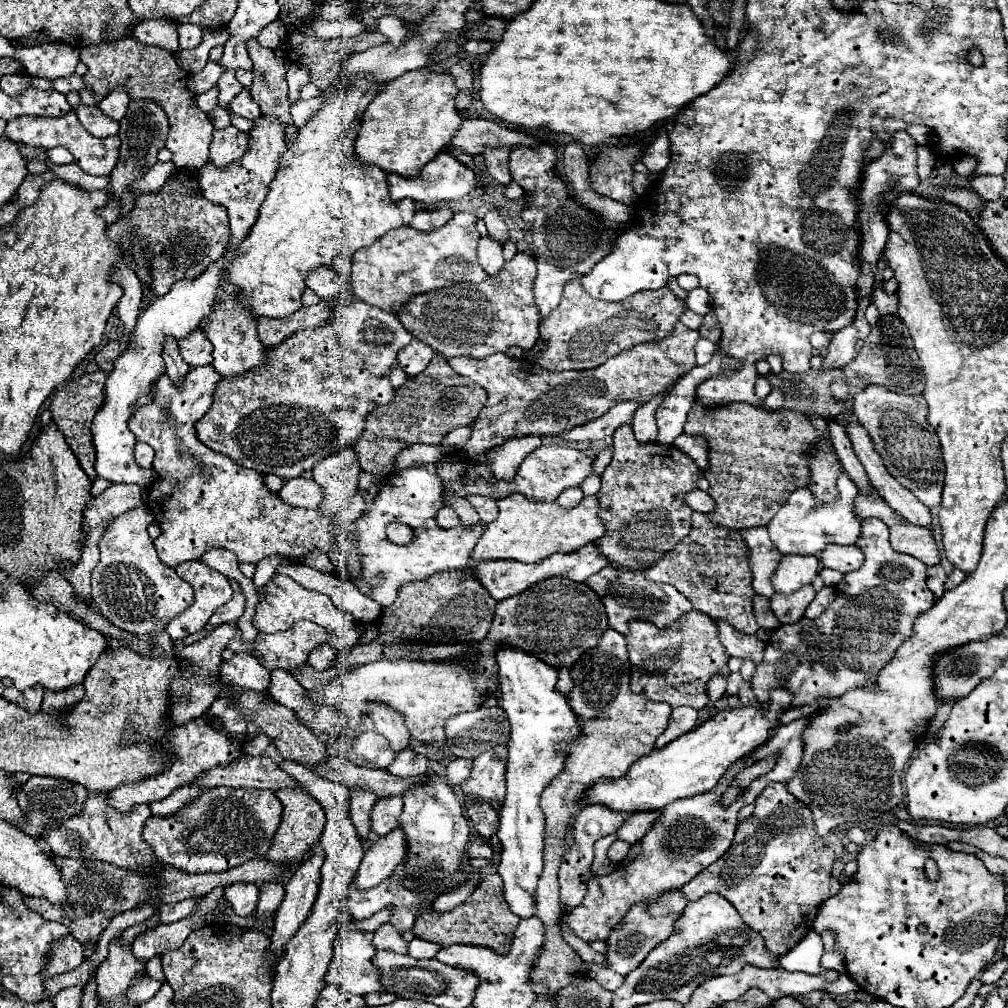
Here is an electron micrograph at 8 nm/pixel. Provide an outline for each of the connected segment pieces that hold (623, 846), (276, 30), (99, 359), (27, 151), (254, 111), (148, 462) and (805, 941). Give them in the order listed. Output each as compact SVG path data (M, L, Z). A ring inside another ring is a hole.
M616 840L616 842L610 846L610 850L608 850L608 858L610 858L612 862L616 862L616 864L622 862L622 860L626 858L626 854L628 854L628 848L630 848L630 844Z
M274 20L270 22L266 28L262 28L262 32L258 34L258 44L270 50L276 50L282 42L286 40L286 28L282 22Z
M110 340L98 354L96 354L96 364L104 370L110 372L114 360L120 356L120 342L118 340Z
M20 144L20 154L26 162L32 160L40 160L40 162L48 162L48 150L38 148L38 146L30 146L30 144Z
M242 90L240 96L236 96L230 102L230 112L236 114L236 116L242 116L242 118L248 118L248 120L258 120L258 116L260 116L260 108L252 100L252 96L250 96L248 90Z
M136 442L134 458L136 458L138 466L150 468L150 466L152 466L152 460L154 460L154 452L152 452L152 448L150 448L146 442Z
M814 930L808 932L808 936L804 936L794 950L788 952L788 956L782 956L778 960L778 966L786 972L808 972L808 974L818 974L822 976L824 980L828 980L830 984L834 984L842 974L836 972L836 970L822 970L822 964L820 964L820 958L824 954L824 948L822 948L822 938L820 934L816 934Z

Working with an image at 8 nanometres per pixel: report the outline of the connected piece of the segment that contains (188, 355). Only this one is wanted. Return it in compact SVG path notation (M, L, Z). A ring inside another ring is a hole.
M202 330L194 332L194 336L188 336L186 340L180 340L178 348L180 348L180 356L184 358L184 362L190 368L210 364L210 358L208 358L208 338L206 338L206 334Z

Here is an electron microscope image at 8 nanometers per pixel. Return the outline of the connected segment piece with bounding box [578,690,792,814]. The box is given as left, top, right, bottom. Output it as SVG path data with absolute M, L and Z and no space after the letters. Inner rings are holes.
M774 690L770 692L770 706L768 710L764 708L754 708L754 706L746 706L746 708L726 708L722 712L718 712L716 716L712 716L710 720L706 720L704 724L696 726L694 730L682 734L680 738L672 740L670 744L666 744L664 748L654 748L650 754L638 758L630 770L626 772L626 776L614 780L614 778L600 778L596 780L582 796L580 800L580 808L586 806L594 806L594 804L602 804L608 810L614 812L626 812L626 814L634 814L634 812L648 812L648 810L662 810L668 804L682 800L682 798L690 798L702 792L710 792L718 780L722 778L722 774L726 772L726 768L730 764L734 764L736 760L748 756L752 750L756 750L760 744L764 744L764 740L770 738L770 730L774 728L774 724L778 724L780 712L784 712L786 708L792 706L792 696L784 690Z

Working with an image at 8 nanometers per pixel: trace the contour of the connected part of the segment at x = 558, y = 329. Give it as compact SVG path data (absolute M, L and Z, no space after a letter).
M574 276L562 294L560 306L550 314L546 324L540 324L540 336L546 336L548 350L536 360L540 366L560 370L588 370L644 342L658 342L668 336L674 324L684 314L686 304L668 288L644 290L622 302L604 302L592 298L584 286L582 276Z

